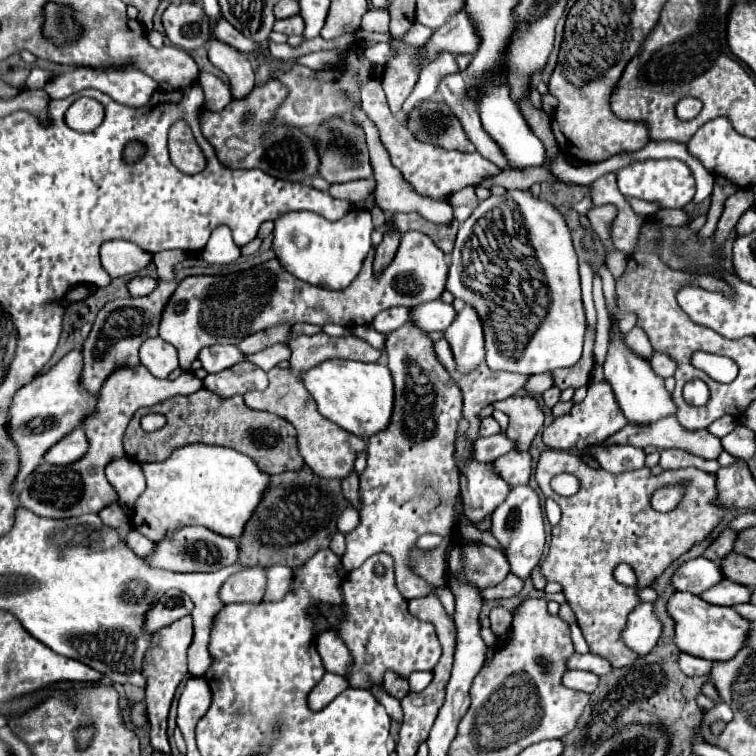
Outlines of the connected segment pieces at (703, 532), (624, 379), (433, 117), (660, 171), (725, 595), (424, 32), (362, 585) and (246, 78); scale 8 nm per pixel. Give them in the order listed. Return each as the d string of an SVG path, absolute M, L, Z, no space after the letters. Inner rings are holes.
M547 450L539 456L535 480L543 494L553 498L563 512L559 524L553 526L551 548L541 564L543 578L563 586L563 596L573 608L593 654L607 658L613 668L635 662L639 656L623 646L621 630L627 622L627 614L639 604L639 598L635 588L623 586L615 580L613 570L625 562L635 570L637 586L649 586L673 560L703 540L725 514L723 508L711 504L717 494L715 476L697 468L651 476L647 466L615 476L591 468L577 454ZM561 472L569 472L579 480L581 488L575 496L565 498L551 490L549 478ZM667 482L687 482L687 490L683 502L679 502L675 510L657 512L651 506L651 490L659 490L659 486L667 486Z
M611 332L611 342L609 342L609 352L607 352L607 358L603 364L603 374L605 374L605 380L611 384L615 400L629 424L647 426L651 422L677 414L677 406L675 406L671 394L665 390L663 378L659 378L653 372L653 368L647 360L639 358L625 346L619 332L615 332L615 336Z
M441 98L417 104L405 118L405 126L421 142L459 152L475 152L473 142L467 138L457 116L447 108Z
M675 158L665 160L641 160L631 162L617 172L617 186L621 194L629 194L633 198L641 198L653 204L659 204L661 208L685 208L693 196L695 196L695 178L687 164Z
M723 580L723 582L719 582L719 586L713 586L711 590L705 590L701 594L703 600L707 600L711 604L719 604L719 606L733 606L739 602L749 602L749 596L751 596L751 592L745 586L735 584L731 580Z
M415 22L415 26L411 28L411 32L407 32L407 38L403 38L403 42L411 44L411 46L421 46L421 44L425 44L429 40L431 34L433 34L431 28Z
M379 553L368 558L359 570L353 570L343 580L343 620L339 620L339 638L347 642L351 656L355 658L355 666L351 674L347 674L347 682L351 688L371 690L373 686L381 686L385 690L385 672L391 670L401 678L407 678L415 670L433 670L441 658L441 644L435 634L435 626L431 622L421 622L419 618L409 614L407 600L399 594L393 580L393 559L390 555ZM381 564L385 568L383 574L377 574L375 568Z
M215 40L215 42L211 42L209 58L219 70L223 70L227 74L229 86L233 92L233 100L247 98L247 94L251 94L251 90L255 88L255 74L253 74L249 60L245 58L245 54Z

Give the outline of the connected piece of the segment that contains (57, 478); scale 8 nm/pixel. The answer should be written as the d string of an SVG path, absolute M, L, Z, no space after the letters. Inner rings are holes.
M143 364L135 368L123 366L115 370L115 374L111 374L111 378L103 382L99 394L95 396L95 410L83 420L83 430L89 440L87 454L83 454L83 458L79 458L79 462L73 462L71 466L51 466L47 462L39 464L23 484L23 490L19 494L21 506L47 518L73 518L83 514L97 514L99 510L103 510L103 506L117 502L115 490L111 490L111 484L107 482L103 470L109 460L125 454L121 438L135 410L143 406L155 406L171 396L189 396L201 388L203 382L191 372L183 372L177 380L159 380Z

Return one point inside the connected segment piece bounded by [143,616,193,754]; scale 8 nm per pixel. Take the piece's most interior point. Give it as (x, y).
(165, 663)

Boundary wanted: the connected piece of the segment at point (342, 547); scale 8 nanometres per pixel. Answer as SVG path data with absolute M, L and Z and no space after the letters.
M337 532L333 538L331 538L331 542L329 542L329 548L341 558L346 551L346 540L345 535L341 534L341 532Z

